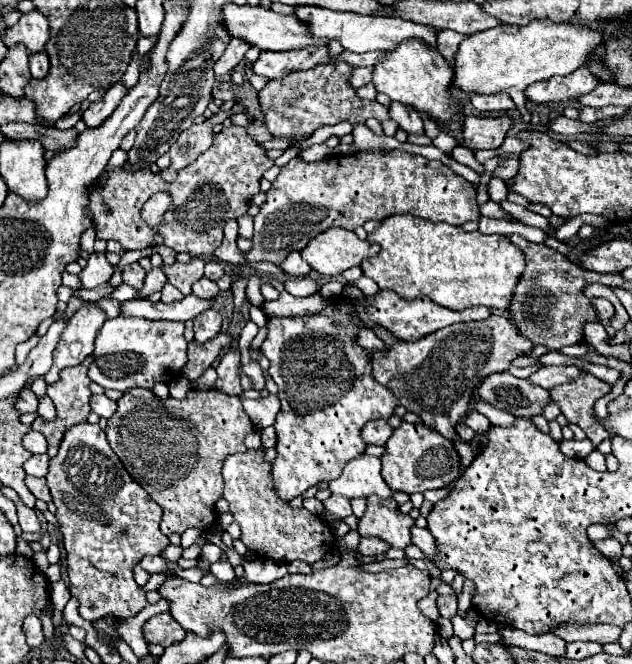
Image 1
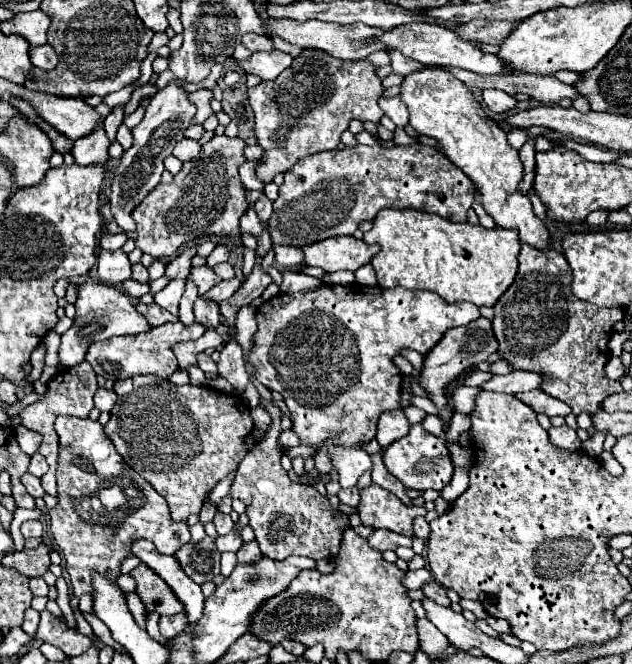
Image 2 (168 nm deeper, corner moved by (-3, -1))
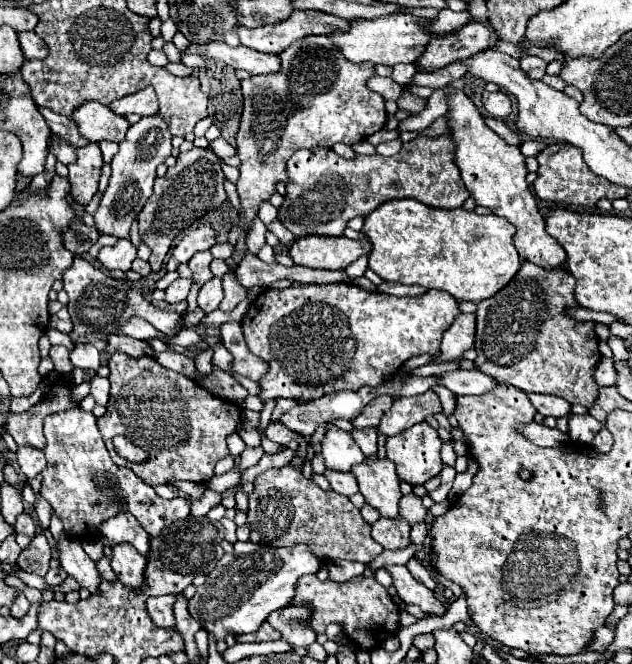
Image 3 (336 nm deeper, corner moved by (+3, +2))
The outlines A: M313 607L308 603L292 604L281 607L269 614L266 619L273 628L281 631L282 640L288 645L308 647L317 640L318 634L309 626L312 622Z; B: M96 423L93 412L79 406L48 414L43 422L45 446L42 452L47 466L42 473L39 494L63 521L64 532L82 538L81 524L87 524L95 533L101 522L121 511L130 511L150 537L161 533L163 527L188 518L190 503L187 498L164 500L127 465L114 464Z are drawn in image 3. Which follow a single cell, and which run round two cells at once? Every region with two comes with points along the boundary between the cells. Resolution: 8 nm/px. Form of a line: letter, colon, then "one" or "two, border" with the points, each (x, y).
A: one
B: one

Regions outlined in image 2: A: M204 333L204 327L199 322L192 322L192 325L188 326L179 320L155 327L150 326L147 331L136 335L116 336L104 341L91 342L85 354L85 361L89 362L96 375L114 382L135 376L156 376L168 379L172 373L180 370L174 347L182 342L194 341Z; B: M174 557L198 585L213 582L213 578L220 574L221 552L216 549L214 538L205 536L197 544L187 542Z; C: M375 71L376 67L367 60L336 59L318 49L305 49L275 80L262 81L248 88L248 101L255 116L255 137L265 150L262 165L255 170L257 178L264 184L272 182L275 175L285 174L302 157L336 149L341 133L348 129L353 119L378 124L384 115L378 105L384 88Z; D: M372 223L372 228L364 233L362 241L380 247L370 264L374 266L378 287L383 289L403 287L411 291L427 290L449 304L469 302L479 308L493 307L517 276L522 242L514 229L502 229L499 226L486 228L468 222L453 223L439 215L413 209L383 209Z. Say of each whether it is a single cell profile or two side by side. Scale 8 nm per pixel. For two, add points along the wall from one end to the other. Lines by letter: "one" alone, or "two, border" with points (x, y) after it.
A: one
B: one
C: one
D: one

